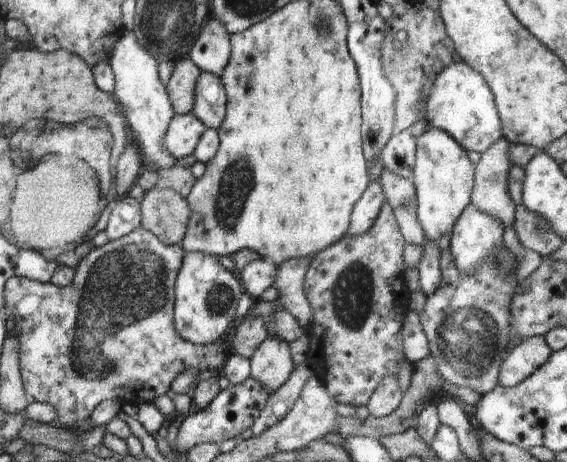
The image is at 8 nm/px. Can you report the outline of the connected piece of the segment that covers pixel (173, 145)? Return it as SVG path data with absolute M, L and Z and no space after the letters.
M193 112L184 115L175 114L167 128L165 143L172 156L177 160L184 159L194 152L196 144L199 144L206 130L207 126L199 117L194 116Z

